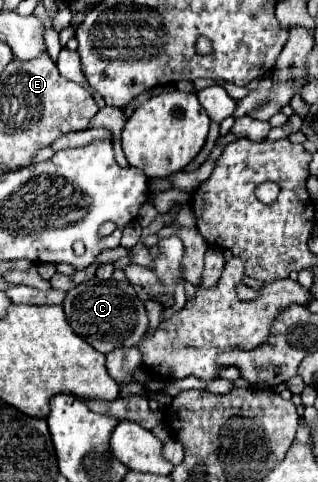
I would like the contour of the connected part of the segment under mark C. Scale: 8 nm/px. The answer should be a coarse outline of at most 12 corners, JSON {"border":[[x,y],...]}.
{"border":[[93,278],[67,292],[73,332],[103,354],[149,328],[129,282]]}

